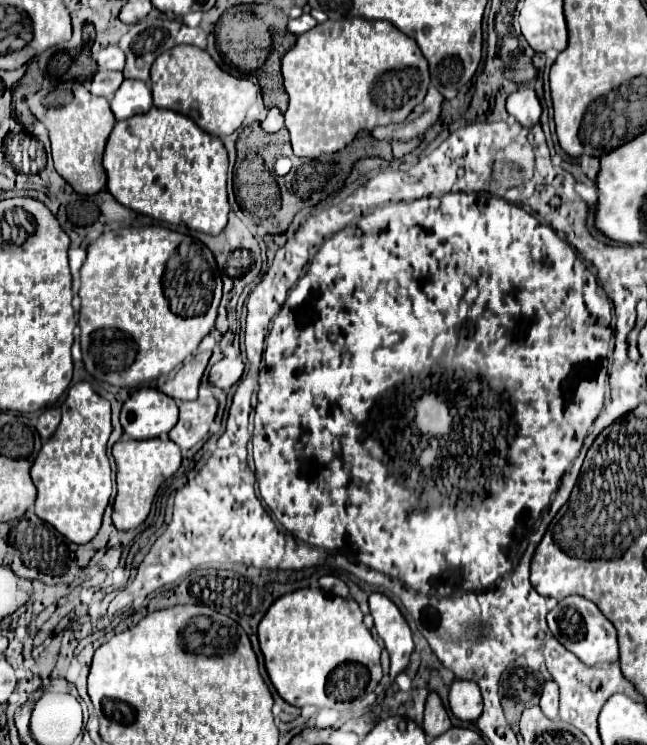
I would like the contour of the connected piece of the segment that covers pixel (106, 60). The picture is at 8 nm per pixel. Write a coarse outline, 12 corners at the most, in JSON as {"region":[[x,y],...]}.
{"region":[[117,45],[99,53],[101,67],[123,71],[125,55]]}

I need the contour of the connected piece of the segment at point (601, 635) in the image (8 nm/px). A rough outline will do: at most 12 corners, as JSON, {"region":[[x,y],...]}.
{"region":[[585,597],[547,615],[555,639],[587,665],[619,659],[617,633]]}

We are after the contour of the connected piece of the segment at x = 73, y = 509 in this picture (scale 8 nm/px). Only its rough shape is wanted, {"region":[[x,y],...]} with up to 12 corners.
{"region":[[69,389],[31,467],[35,515],[97,535],[111,497],[111,403]]}

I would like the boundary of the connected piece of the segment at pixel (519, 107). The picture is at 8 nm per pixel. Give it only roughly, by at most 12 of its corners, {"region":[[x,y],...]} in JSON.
{"region":[[519,89],[507,99],[507,113],[523,127],[541,117],[533,89]]}

